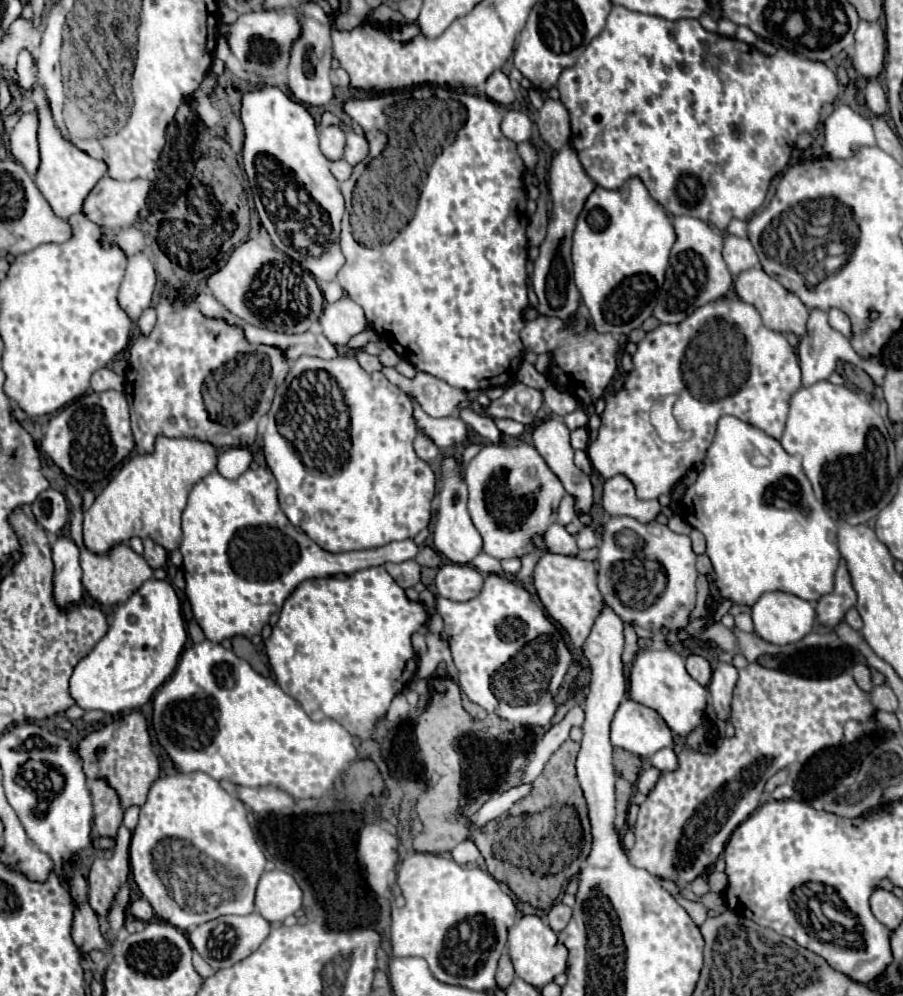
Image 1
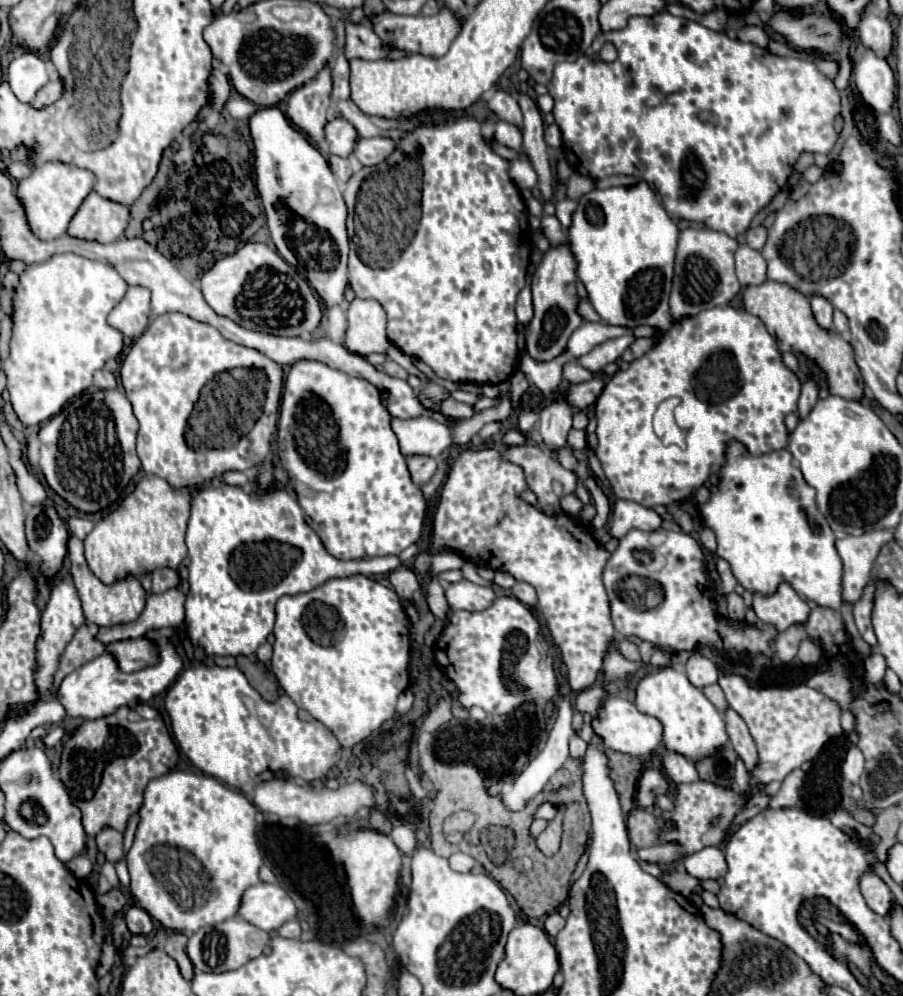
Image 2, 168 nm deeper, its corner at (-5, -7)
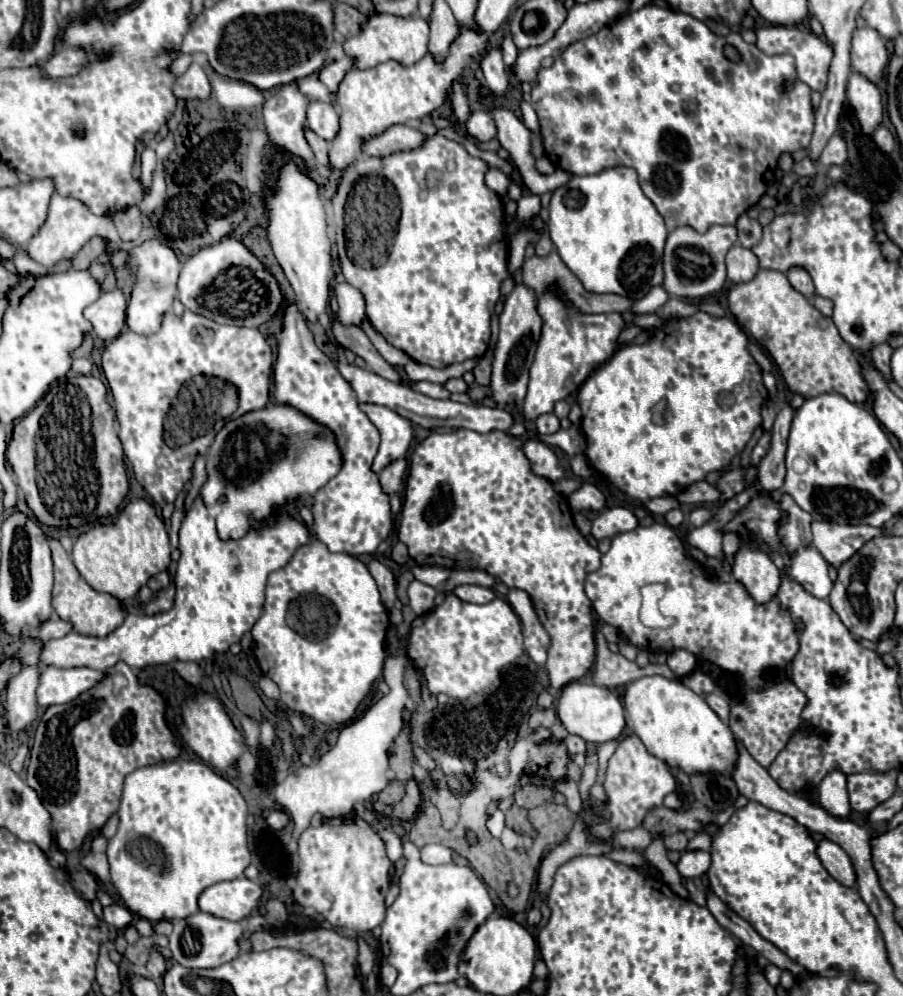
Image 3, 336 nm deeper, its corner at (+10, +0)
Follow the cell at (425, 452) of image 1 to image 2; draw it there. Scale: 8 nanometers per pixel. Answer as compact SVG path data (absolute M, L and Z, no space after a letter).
M417 454L407 458L407 466L409 466L413 482L419 484L419 486L429 482L431 476L435 474L435 470L437 470L435 458L431 458L431 456L417 456Z

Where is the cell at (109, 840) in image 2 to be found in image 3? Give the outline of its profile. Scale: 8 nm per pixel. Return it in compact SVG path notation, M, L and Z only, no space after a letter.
M100 835L92 841L90 853L82 859L82 865L102 883L108 883L110 873L108 873L108 861L106 861L106 839Z

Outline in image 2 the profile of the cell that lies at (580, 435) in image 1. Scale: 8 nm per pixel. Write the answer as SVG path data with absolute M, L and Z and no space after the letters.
M571 430L567 442L573 450L585 450L587 448L587 434L583 430Z

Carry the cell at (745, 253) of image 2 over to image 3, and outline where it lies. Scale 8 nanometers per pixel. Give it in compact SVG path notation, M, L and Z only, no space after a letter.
M736 243L728 255L726 255L726 267L728 267L728 279L732 279L734 283L744 283L744 281L752 281L754 275L758 273L760 265L756 255L742 247L740 243Z

